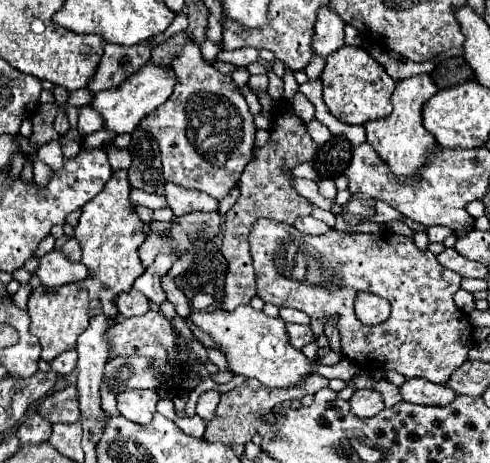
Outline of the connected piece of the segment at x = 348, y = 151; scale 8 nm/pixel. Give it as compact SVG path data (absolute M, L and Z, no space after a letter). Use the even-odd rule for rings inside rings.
M334 137L328 145L318 149L318 155L314 161L314 169L318 177L320 179L340 177L350 165L350 155L352 155L352 147L344 139Z

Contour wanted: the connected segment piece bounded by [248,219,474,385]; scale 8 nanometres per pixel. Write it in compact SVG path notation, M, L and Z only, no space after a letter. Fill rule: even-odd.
M258 219L248 235L250 253L254 259L256 271L256 291L264 303L276 307L294 307L308 313L312 319L328 321L334 319L334 325L340 333L342 353L352 359L360 369L394 369L408 379L424 377L432 383L446 383L456 367L468 359L468 349L472 347L472 325L468 317L456 307L454 293L460 289L460 275L442 267L436 255L430 249L418 249L412 237L396 235L392 231L382 233L354 233L346 235L340 231L330 231L328 235L304 235L288 223L278 223L274 219ZM358 291L368 291L390 301L390 317L374 327L366 327L354 315L354 295Z

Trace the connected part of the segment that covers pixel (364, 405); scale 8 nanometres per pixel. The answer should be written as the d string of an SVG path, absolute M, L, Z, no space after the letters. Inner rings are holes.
M372 389L354 391L354 395L348 403L350 403L350 411L356 417L374 417L384 409L382 397L378 395L378 391L372 391Z

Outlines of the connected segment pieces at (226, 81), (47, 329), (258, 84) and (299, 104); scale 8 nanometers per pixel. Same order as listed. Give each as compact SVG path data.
M188 41L184 45L180 57L176 57L172 61L172 67L176 73L176 85L174 85L170 99L166 103L162 103L162 107L158 107L150 115L146 115L146 119L140 121L140 127L148 129L160 145L166 181L184 185L188 189L204 191L204 193L212 195L214 199L222 201L228 195L228 191L234 187L234 183L238 181L240 173L244 171L244 167L248 165L248 161L252 157L254 133L256 133L254 117L250 115L240 89L236 95L236 83L232 81L232 77L218 73L210 63L206 63L200 55L198 43Z
M116 171L104 189L82 207L80 223L74 229L74 237L82 247L82 263L90 269L84 281L62 285L56 289L36 287L28 299L30 333L40 339L42 359L52 361L64 351L76 349L76 337L85 331L92 315L106 315L110 319L118 317L118 307L114 299L122 291L130 291L136 277L144 273L138 259L138 247L144 243L150 231L134 213L128 199L130 183L126 171Z
M252 75L250 81L248 81L248 87L256 93L256 95L262 95L268 91L268 77L266 75Z
M297 92L291 100L294 112L307 124L315 117L315 107L306 96Z

